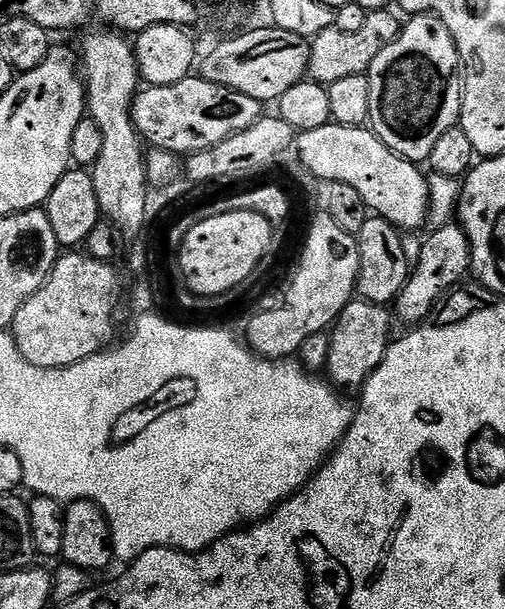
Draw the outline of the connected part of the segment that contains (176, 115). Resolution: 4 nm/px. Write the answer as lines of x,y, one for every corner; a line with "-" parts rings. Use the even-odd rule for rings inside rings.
200,75
180,79
175,85
139,88
130,112
136,131
147,146
167,149
179,155
199,153
224,143
240,131
248,131
264,115
263,102
235,89
220,87

